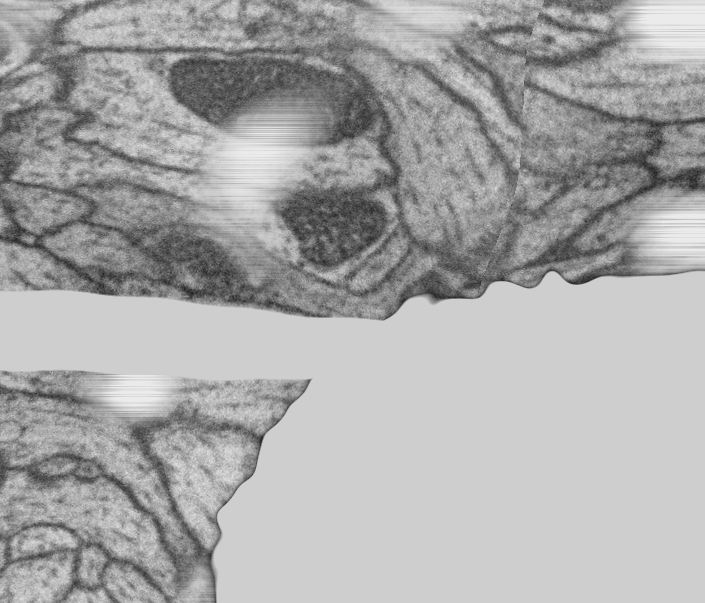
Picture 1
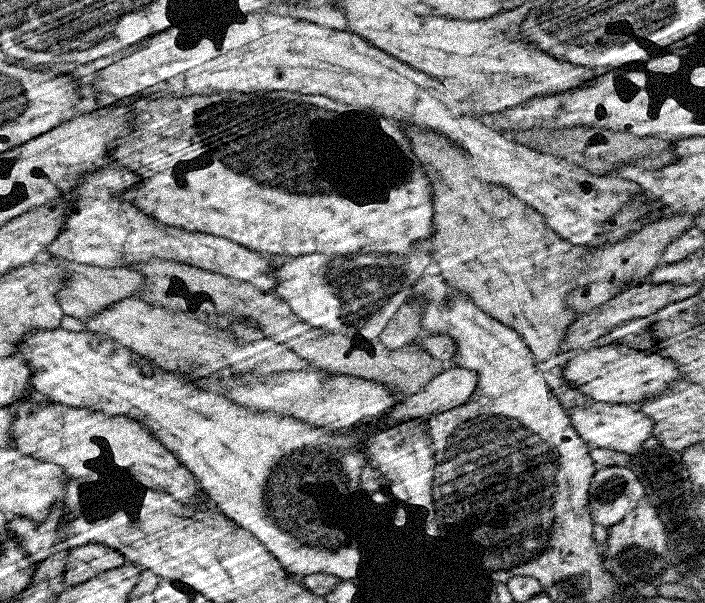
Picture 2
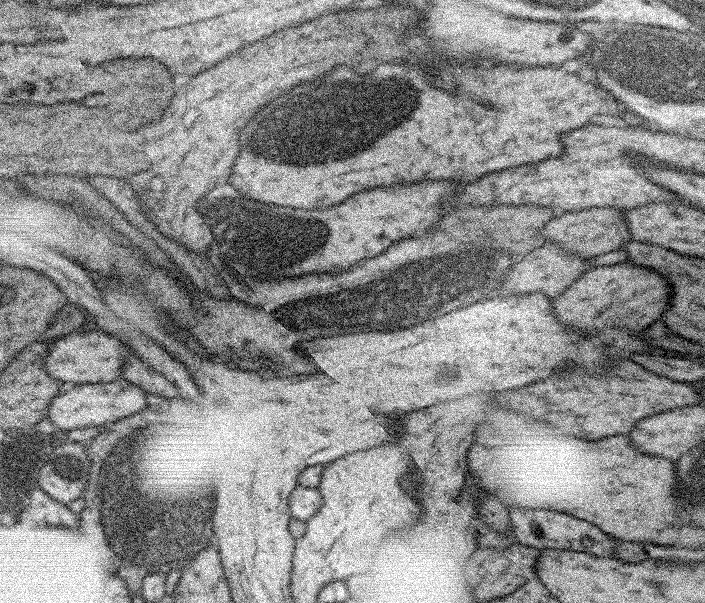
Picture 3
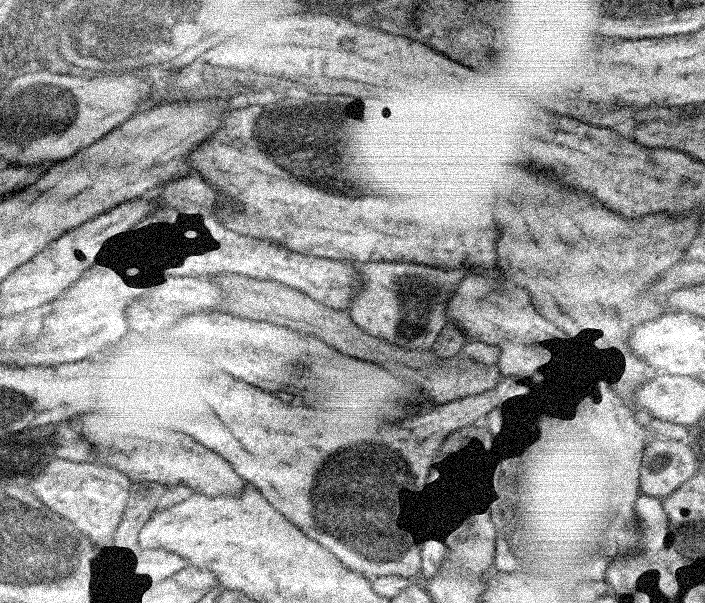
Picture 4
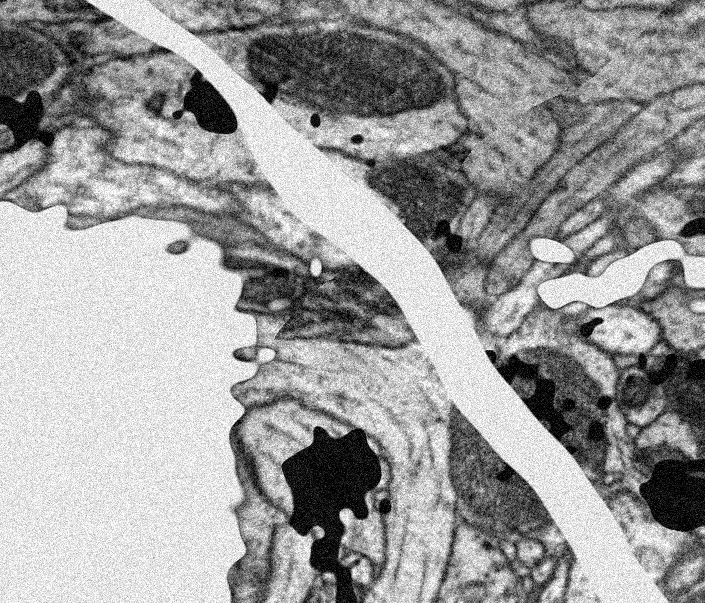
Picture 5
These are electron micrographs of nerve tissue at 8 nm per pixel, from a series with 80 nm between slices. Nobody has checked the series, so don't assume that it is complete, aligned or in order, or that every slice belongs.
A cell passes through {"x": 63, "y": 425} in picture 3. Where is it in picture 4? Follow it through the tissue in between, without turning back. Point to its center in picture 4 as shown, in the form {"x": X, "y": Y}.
{"x": 677, "y": 399}

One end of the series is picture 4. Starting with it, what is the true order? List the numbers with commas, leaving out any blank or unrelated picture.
4, 2, 1, 5, 3

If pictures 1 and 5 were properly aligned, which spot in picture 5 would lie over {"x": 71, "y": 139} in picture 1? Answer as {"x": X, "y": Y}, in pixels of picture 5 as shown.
{"x": 130, "y": 160}

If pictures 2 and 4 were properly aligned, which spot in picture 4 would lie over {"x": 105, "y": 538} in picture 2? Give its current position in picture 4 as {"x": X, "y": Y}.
{"x": 164, "y": 546}

